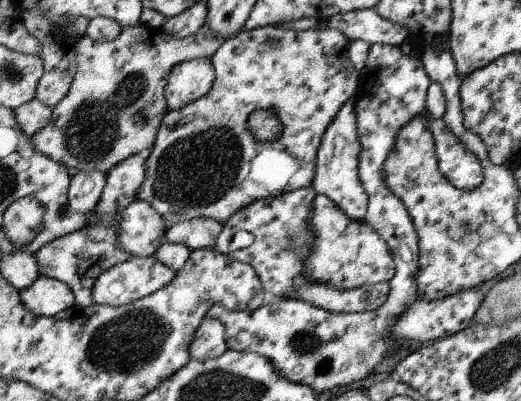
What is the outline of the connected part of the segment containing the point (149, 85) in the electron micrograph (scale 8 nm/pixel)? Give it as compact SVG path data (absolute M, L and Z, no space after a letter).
M138 23L125 28L112 42L95 41L88 35L76 42L78 71L68 96L53 107L50 122L31 139L36 150L79 172L102 171L109 174L131 156L154 148L160 127L168 114L166 87L173 68L194 59L210 59L222 41L202 25L199 31L183 39L168 36L162 27Z

